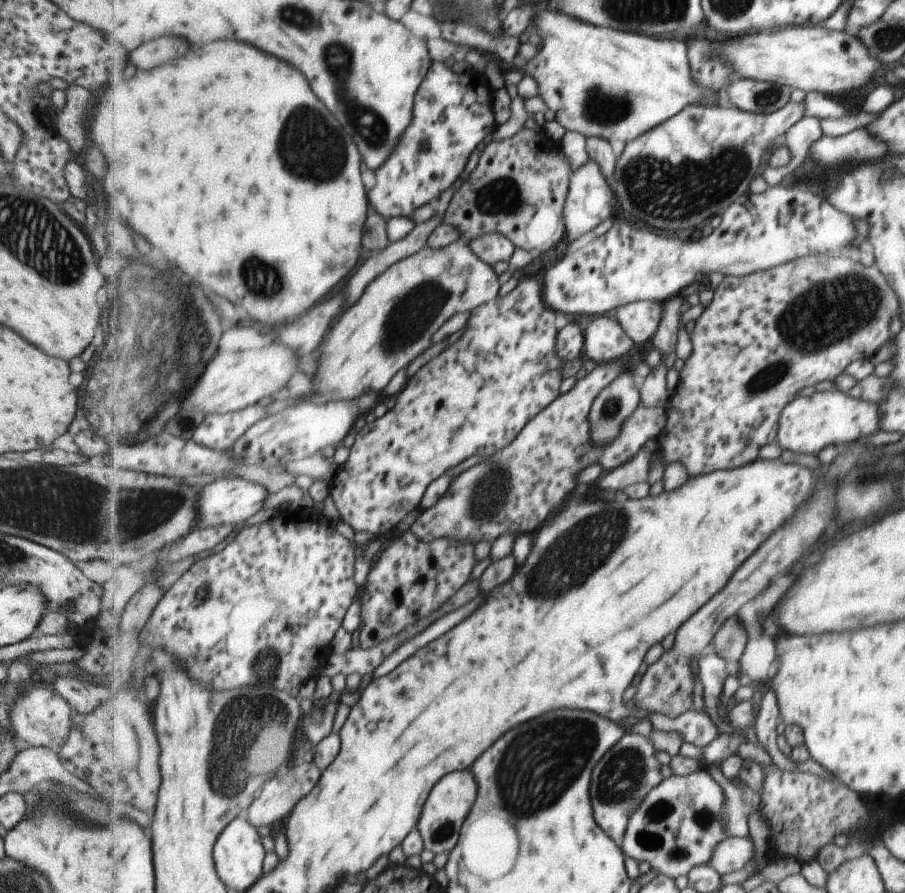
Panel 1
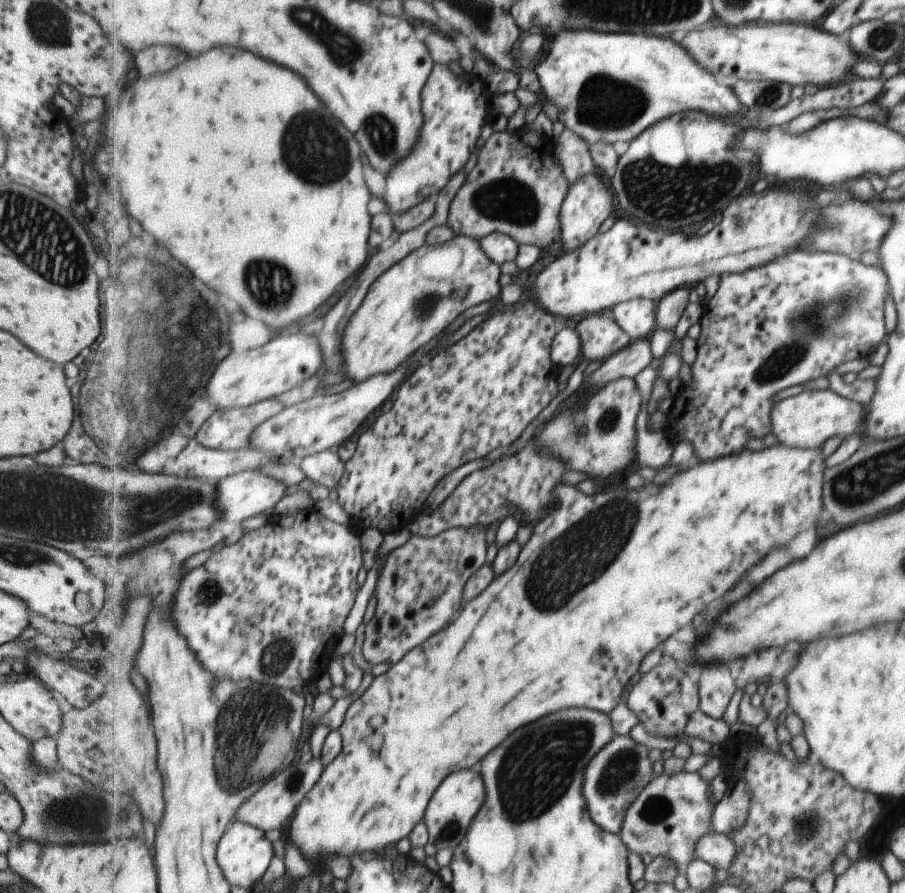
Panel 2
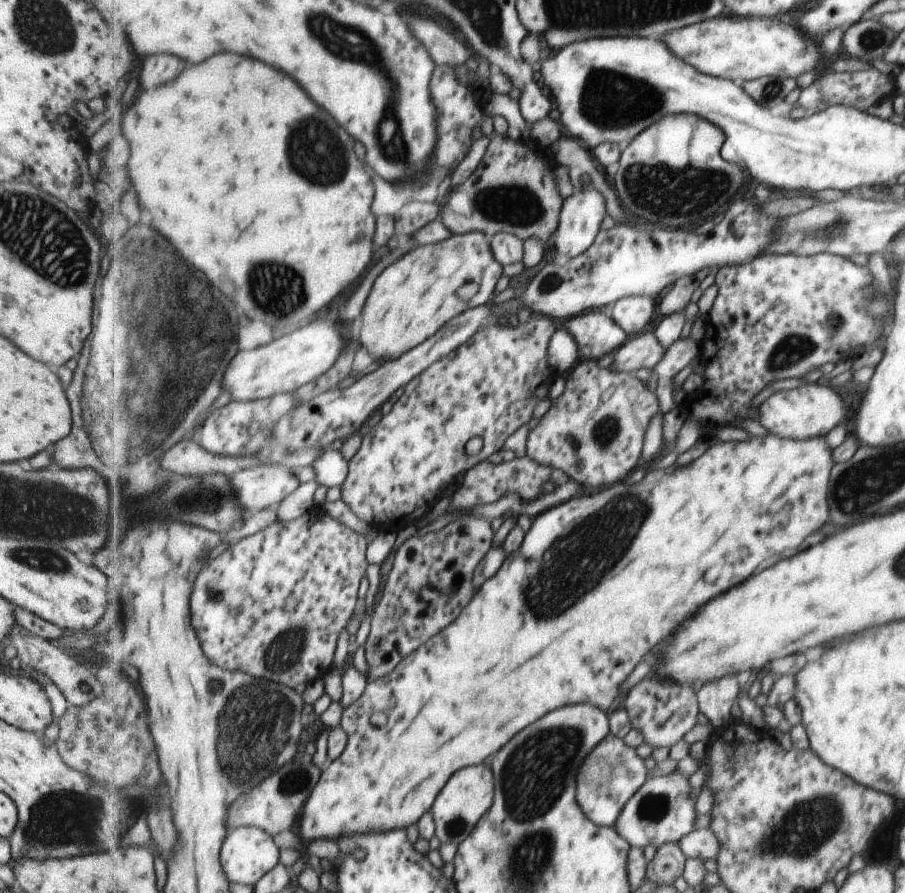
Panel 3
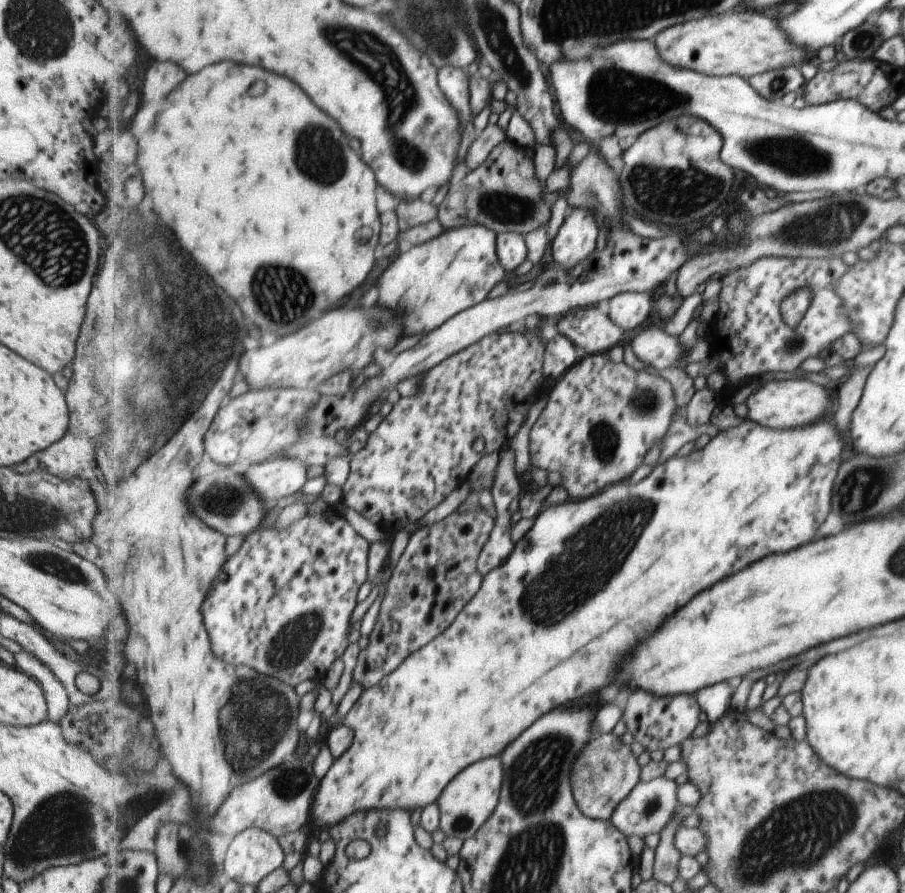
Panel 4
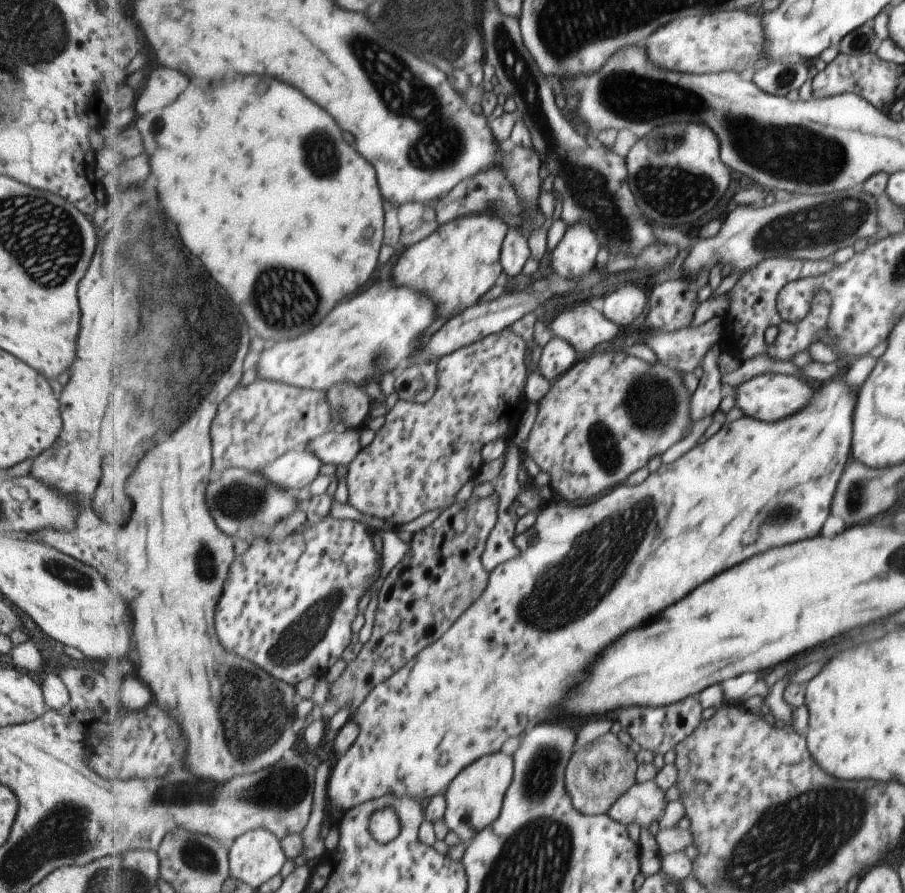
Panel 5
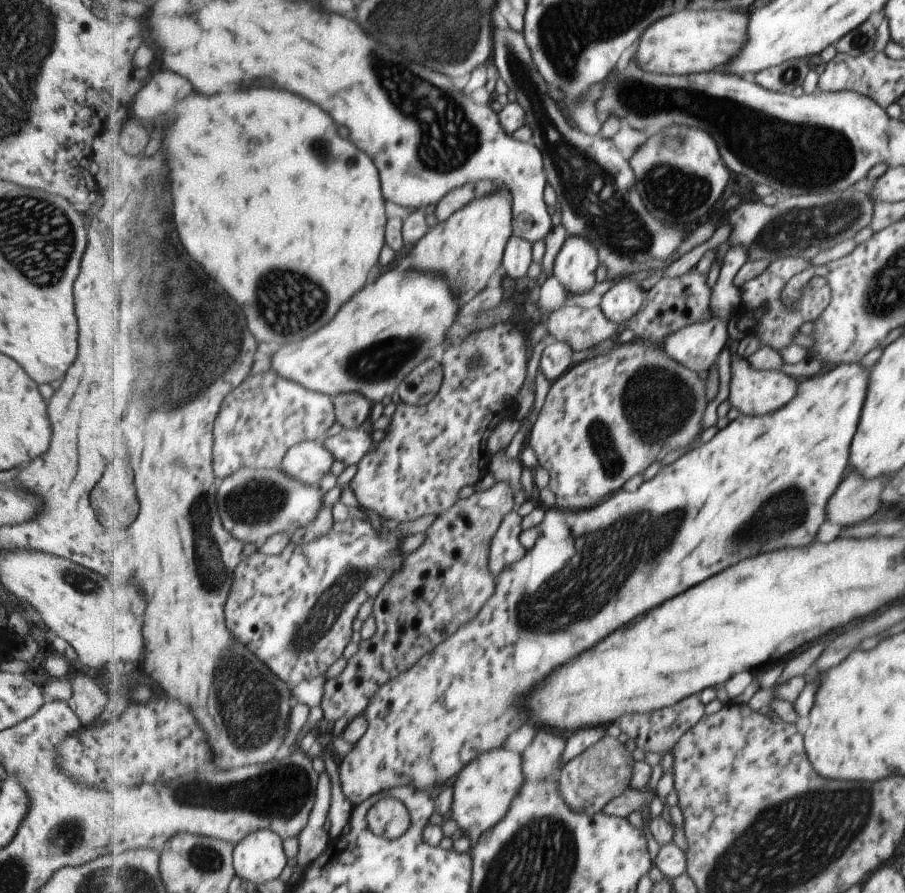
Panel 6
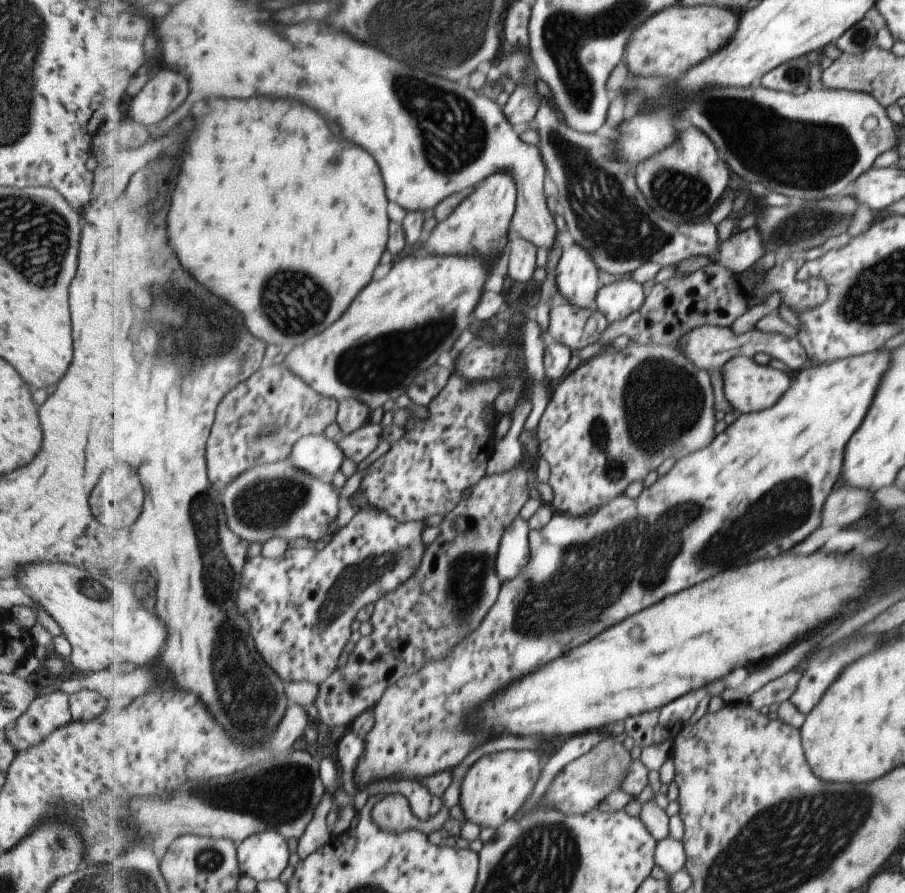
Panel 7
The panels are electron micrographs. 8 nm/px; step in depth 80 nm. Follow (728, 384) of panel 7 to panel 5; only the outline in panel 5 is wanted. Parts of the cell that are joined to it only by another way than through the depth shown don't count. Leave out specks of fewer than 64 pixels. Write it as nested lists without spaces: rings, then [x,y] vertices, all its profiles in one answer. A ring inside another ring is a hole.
[[[764,373],[737,387],[735,404],[747,416],[761,418],[765,422],[777,422],[801,410],[801,406],[805,406],[813,394],[814,389],[803,378],[781,373]]]

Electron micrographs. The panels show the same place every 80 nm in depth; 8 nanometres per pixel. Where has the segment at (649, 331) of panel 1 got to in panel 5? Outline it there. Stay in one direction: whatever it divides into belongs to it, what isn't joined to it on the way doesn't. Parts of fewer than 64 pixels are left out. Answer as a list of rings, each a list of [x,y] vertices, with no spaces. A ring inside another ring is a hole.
[[[629,283],[608,293],[602,299],[601,311],[621,328],[633,326],[647,308],[647,294],[637,284]]]

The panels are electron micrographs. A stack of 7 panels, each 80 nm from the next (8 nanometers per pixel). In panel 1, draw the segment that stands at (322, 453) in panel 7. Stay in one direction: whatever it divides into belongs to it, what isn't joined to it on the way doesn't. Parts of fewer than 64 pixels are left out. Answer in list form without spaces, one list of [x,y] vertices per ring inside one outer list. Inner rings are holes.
[[[234,476],[217,478],[200,490],[200,497],[196,504],[196,509],[200,511],[200,521],[196,522],[197,528],[195,530],[207,526],[239,526],[245,520],[249,520],[253,514],[258,514],[261,508],[264,508],[264,502],[269,495],[265,486],[255,484],[251,480],[243,480],[243,478],[235,478]]]

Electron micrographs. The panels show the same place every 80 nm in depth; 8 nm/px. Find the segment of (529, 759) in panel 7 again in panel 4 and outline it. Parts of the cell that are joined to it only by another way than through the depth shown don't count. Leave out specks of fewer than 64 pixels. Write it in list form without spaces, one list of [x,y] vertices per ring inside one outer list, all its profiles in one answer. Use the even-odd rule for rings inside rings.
[[[487,758],[463,770],[439,798],[440,828],[445,836],[462,841],[475,836],[499,804],[503,780],[503,764],[499,758]]]

